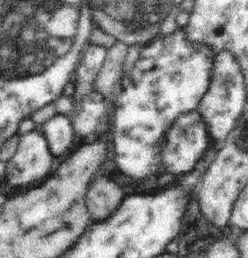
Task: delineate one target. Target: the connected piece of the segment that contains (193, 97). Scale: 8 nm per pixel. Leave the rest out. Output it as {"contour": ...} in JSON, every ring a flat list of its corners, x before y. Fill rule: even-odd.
{"contour":[[182,28,164,38,156,36,141,47,139,54,130,74,122,75,113,87,114,122,111,128,114,133,111,138,115,157,112,168,134,179,146,179,151,175,164,173,164,167,160,165,161,154,158,142,172,127,176,116,194,111,198,107,200,100,208,91,215,56,208,47,188,42,188,39,184,38]]}

